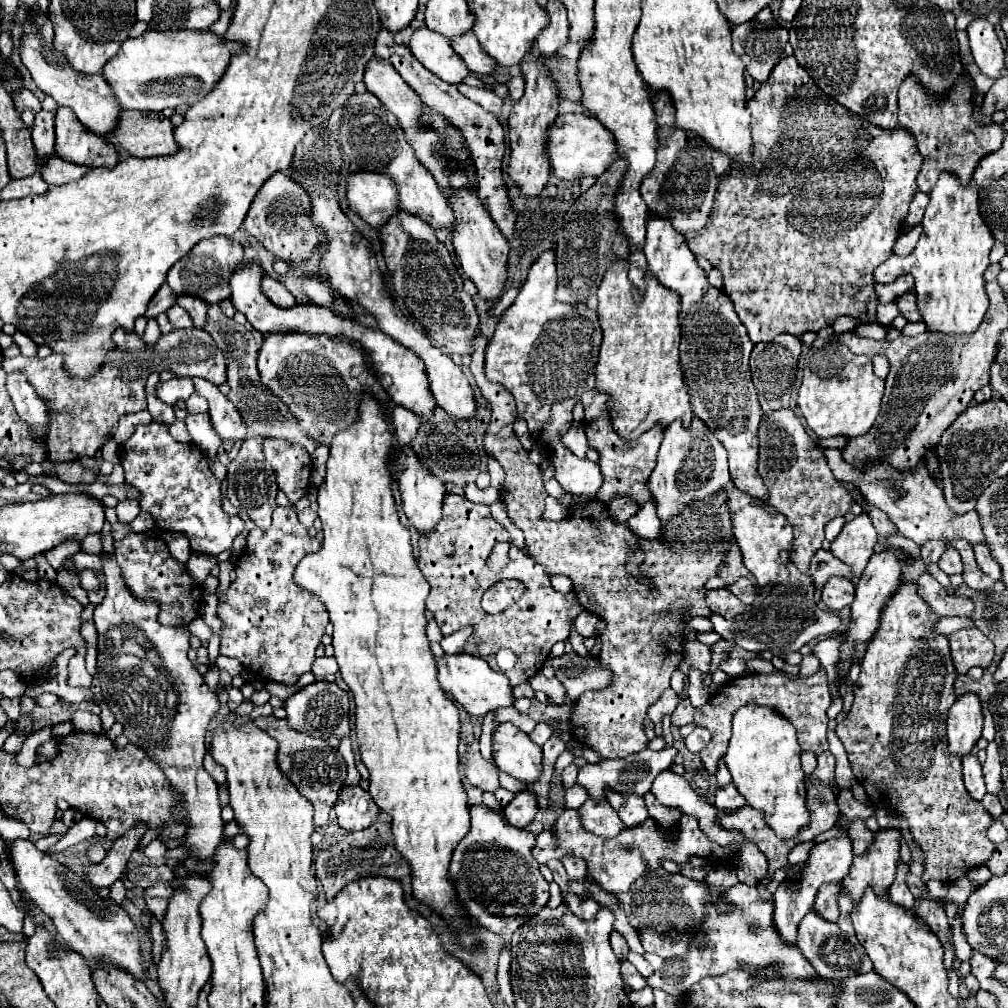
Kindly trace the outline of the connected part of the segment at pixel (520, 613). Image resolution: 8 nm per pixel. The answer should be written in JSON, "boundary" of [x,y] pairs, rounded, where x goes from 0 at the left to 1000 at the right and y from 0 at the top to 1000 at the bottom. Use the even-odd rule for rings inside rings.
{"boundary":[[[443,490],[439,494],[439,514],[436,522],[416,534],[414,558],[420,571],[428,579],[424,605],[430,607],[438,629],[445,631],[461,621],[467,621],[469,629],[459,645],[483,655],[489,665],[495,665],[491,659],[493,647],[497,643],[509,645],[513,657],[507,665],[501,667],[501,671],[505,673],[507,681],[515,681],[539,663],[551,637],[564,633],[566,615],[572,613],[576,601],[564,599],[557,587],[549,585],[539,562],[523,554],[521,548],[513,542],[505,544],[503,562],[497,567],[489,567],[483,562],[483,554],[491,538],[505,538],[505,530],[497,520],[489,516],[485,502],[469,500],[457,490]],[[501,573],[519,577],[521,589],[511,601],[507,601],[507,605],[501,605],[497,609],[483,609],[477,603],[477,591],[483,583]]]}

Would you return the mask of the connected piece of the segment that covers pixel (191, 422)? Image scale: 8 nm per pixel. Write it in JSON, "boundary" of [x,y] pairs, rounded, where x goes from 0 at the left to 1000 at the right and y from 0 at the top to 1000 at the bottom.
{"boundary":[[[188,411],[184,421],[186,421],[188,429],[189,429],[189,435],[191,435],[193,442],[197,446],[213,446],[213,449],[210,449],[210,451],[205,451],[206,454],[214,452],[220,437],[215,435],[215,430],[209,423],[207,411],[195,411],[195,413]]]}

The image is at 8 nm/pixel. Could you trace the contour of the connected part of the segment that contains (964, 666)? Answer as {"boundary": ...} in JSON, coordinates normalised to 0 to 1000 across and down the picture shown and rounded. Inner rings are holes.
{"boundary":[[[970,623],[953,624],[947,631],[951,641],[941,643],[949,669],[959,669],[959,665],[965,661],[979,663],[985,657],[985,637],[977,633]]]}

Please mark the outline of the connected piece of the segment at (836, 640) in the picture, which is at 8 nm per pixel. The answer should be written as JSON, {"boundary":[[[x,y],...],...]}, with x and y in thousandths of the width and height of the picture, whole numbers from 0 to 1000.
{"boundary":[[[832,627],[832,629],[828,629],[828,631],[822,631],[822,633],[814,635],[814,637],[811,637],[809,643],[807,643],[807,647],[809,647],[809,651],[813,653],[814,661],[818,661],[825,693],[831,690],[831,685],[829,683],[830,653],[832,653],[836,629],[838,629],[838,627]]]}

